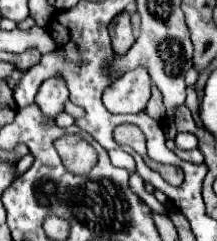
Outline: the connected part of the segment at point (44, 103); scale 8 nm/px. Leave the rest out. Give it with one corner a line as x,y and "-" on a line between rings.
53,76
45,80
45,84
41,84
35,102
45,112
47,118
55,118
63,110
67,98
69,98
69,90
65,88
65,80
61,80
61,76

